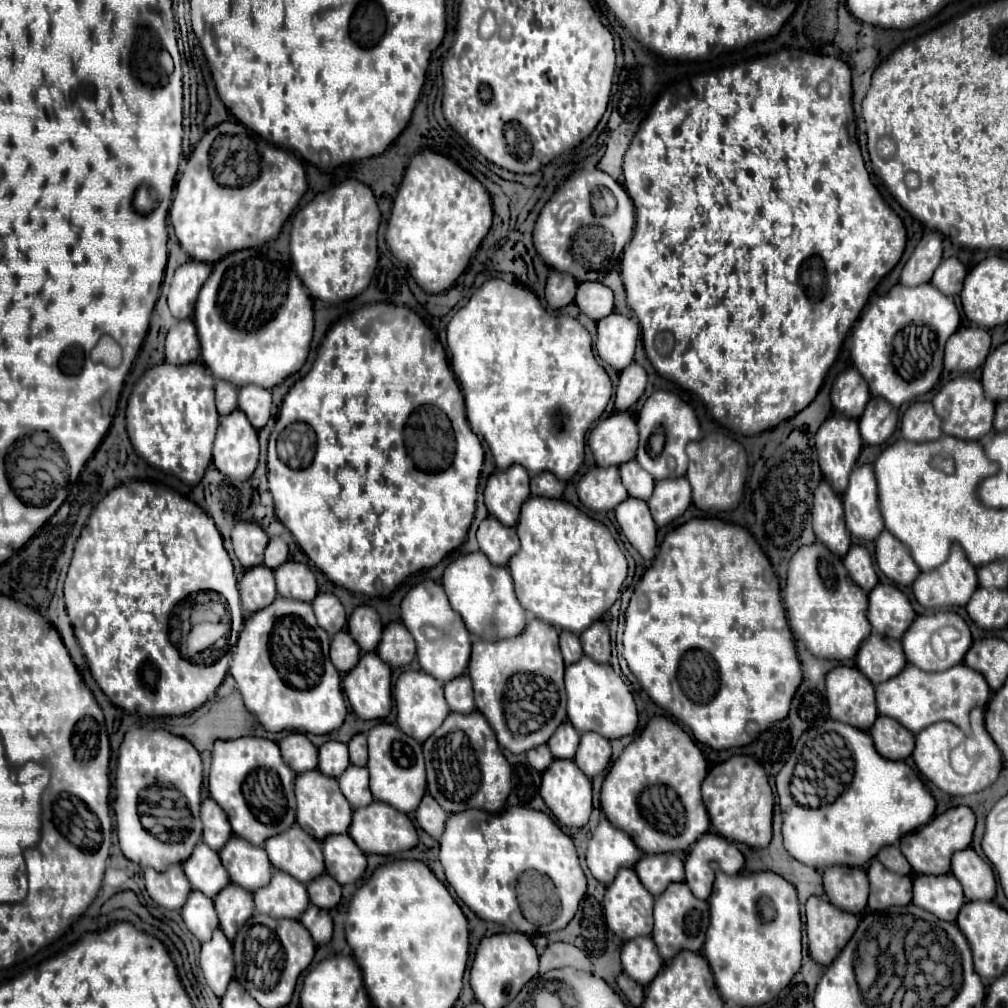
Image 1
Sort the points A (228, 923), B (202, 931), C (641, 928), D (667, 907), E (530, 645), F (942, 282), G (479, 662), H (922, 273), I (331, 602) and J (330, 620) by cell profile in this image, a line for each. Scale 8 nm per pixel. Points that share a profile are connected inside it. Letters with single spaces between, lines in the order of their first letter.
A
B
C
D
E G
F
H
I J

